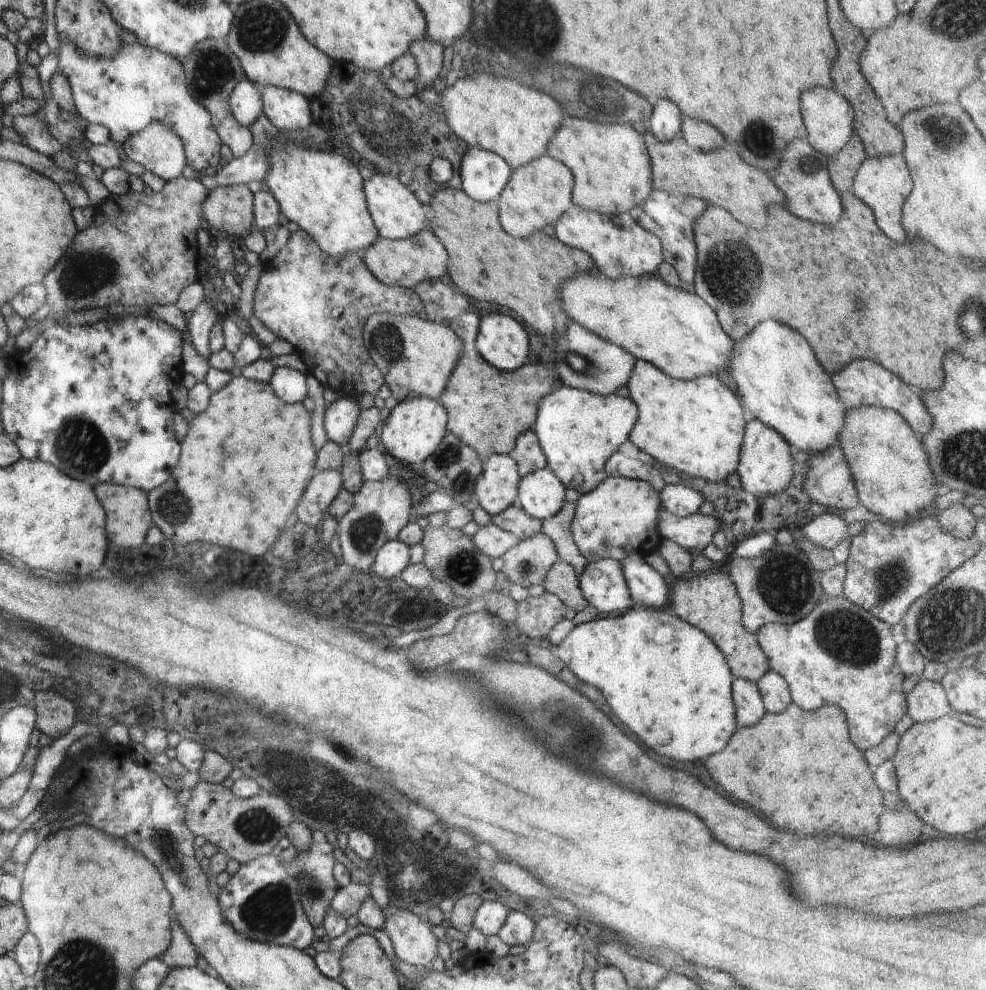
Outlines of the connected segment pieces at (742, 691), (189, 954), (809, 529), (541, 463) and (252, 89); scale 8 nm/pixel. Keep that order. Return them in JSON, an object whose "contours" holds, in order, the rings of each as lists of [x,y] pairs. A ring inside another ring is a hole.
{"contours":[[[[743,678],[733,682],[735,719],[738,727],[751,727],[761,721],[766,707],[757,683]]],[[[172,914],[171,918],[172,940],[168,948],[161,954],[161,959],[168,968],[196,967],[199,956],[196,953],[194,943]]],[[[822,513],[802,527],[805,539],[831,550],[848,536],[848,524],[838,514]]],[[[531,428],[518,438],[510,454],[516,461],[521,478],[547,466],[547,460],[538,437]]],[[[248,78],[242,79],[232,89],[229,105],[234,118],[243,127],[249,127],[263,113],[261,93]]]]}

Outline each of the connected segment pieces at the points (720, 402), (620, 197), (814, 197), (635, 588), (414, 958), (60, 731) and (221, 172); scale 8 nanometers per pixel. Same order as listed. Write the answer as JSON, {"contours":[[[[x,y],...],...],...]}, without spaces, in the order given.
{"contours":[[[[637,359],[628,382],[629,397],[636,403],[639,415],[629,434],[636,448],[650,454],[670,471],[700,476],[708,482],[722,482],[735,472],[739,463],[740,449],[745,429],[744,411],[737,394],[714,375],[700,375],[692,380],[669,377],[656,366]]],[[[564,116],[558,132],[548,143],[548,154],[560,158],[574,174],[574,204],[622,217],[641,205],[651,193],[651,160],[642,134],[628,124],[604,126],[580,118]]],[[[794,139],[786,145],[781,163],[773,170],[771,178],[779,190],[784,192],[788,210],[792,214],[820,224],[834,224],[840,218],[842,196],[831,181],[829,163],[830,159],[812,148],[807,140]]],[[[635,552],[621,562],[632,600],[636,607],[667,608],[669,595],[666,582],[643,558],[640,552]]],[[[401,910],[385,920],[387,932],[398,961],[419,968],[430,967],[437,952],[437,937],[432,933],[427,919],[413,912]]],[[[58,692],[35,694],[35,727],[45,740],[51,741],[70,731],[75,720],[74,704]]],[[[253,144],[244,155],[234,157],[225,166],[219,167],[215,172],[202,174],[200,182],[208,189],[230,185],[247,185],[248,182],[262,182],[269,169],[269,155],[265,149]]]]}

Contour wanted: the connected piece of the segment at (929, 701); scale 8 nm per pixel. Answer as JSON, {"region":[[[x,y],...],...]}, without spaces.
{"region":[[[924,678],[907,694],[907,707],[914,723],[927,723],[954,712],[941,683]]]}

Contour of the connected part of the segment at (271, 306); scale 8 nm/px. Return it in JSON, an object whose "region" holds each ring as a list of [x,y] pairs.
{"region":[[[298,230],[293,232],[288,240],[288,243],[283,246],[280,251],[271,259],[262,262],[263,271],[259,278],[258,284],[253,294],[253,311],[254,316],[267,326],[272,332],[276,334],[279,338],[286,339],[289,343],[294,346],[294,352],[296,352],[300,358],[303,360],[304,364],[307,366],[307,370],[315,376],[320,384],[324,388],[332,388],[334,391],[338,392],[342,397],[351,397],[356,399],[362,393],[370,393],[372,396],[378,395],[380,387],[385,384],[383,374],[380,369],[376,366],[376,363],[370,358],[363,338],[363,326],[367,321],[369,316],[375,313],[400,313],[404,315],[418,315],[420,318],[427,319],[425,315],[421,300],[418,295],[412,289],[404,289],[397,286],[388,286],[383,282],[380,282],[371,272],[368,270],[366,263],[363,261],[362,255],[354,251],[348,251],[342,260],[335,259],[333,256],[326,254],[318,243],[305,231]]]}

